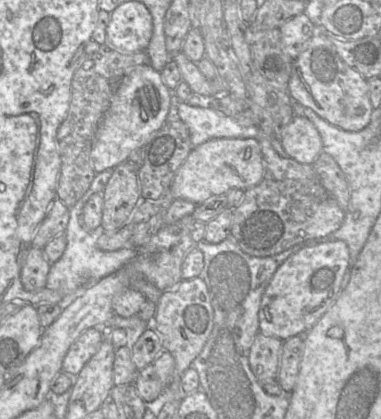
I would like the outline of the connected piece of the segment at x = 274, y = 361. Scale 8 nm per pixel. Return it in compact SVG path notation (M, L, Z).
M258 332L249 352L249 365L252 373L259 381L276 379L282 340Z

